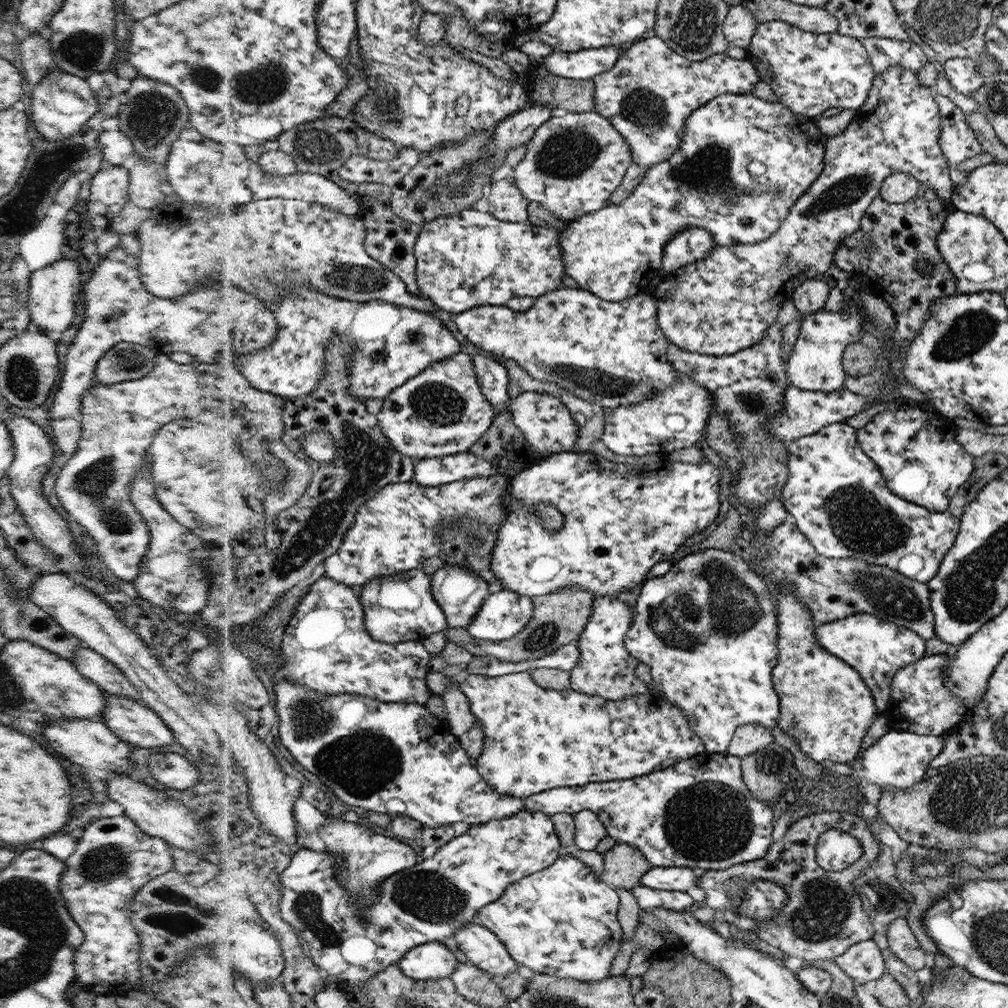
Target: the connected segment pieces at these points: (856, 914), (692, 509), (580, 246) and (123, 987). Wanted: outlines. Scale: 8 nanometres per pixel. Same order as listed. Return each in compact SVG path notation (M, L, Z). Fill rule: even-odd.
M823 812L802 817L792 823L781 840L773 844L766 853L766 858L734 865L724 870L707 870L697 880L697 886L704 890L705 902L710 908L724 911L725 920L732 924L738 920L737 912L741 898L745 895L746 885L755 879L770 881L782 885L789 892L789 902L778 915L772 918L770 935L775 944L789 956L802 957L805 962L813 960L833 960L846 952L853 944L872 939L874 928L863 909L861 896L853 887L853 882L873 864L880 854L880 846L866 821L856 815L844 812ZM828 829L838 829L852 834L860 840L862 856L846 870L840 872L820 868L816 862L818 837ZM743 877L738 882L738 893L730 901L730 895L724 889L724 882L729 878ZM745 877L745 879L744 879ZM749 877L749 878L748 878Z
M570 451L561 452L548 456L532 466L518 472L514 477L510 479L509 494L517 501L511 506L511 513L506 518L504 524L498 529L497 538L499 539L496 548L492 554L492 566L489 568L493 570L495 580L501 584L501 588L504 590L512 590L516 594L530 596L532 598L538 596L547 596L554 591L561 588L572 586L582 587L583 589L592 591L596 597L604 596L605 594L622 594L628 593L637 584L640 584L644 580L644 576L648 576L653 566L666 560L666 554L674 554L682 542L690 540L696 534L702 532L706 526L708 526L714 518L718 516L720 502L718 502L719 484L720 478L722 478L722 470L714 468L712 462L706 462L699 464L682 463L682 462L670 462L665 457L661 462L654 465L624 465L622 463L614 463L602 456L595 455L591 451ZM540 502L546 502L546 504L552 504L556 507L564 516L564 523L560 529L555 533L548 533L542 526L538 526L536 513L526 512L531 506L536 506Z
M724 94L720 97L713 98L712 101L707 102L706 105L701 106L700 109L696 109L691 113L691 116L687 118L684 139L677 152L668 161L650 167L644 178L642 178L642 183L634 188L630 197L618 205L609 204L604 209L586 213L579 219L572 221L562 231L559 247L562 262L565 265L565 274L571 276L582 289L587 290L590 294L594 294L596 298L607 302L620 302L620 300L626 300L626 298L638 295L649 286L652 278L662 269L661 262L664 260L665 244L675 236L678 236L678 232L686 230L690 226L692 228L702 228L702 230L706 230L706 232L712 234L713 241L717 244L717 247L756 244L766 241L766 239L770 238L770 236L774 235L780 229L782 222L789 216L797 201L809 190L810 186L814 185L818 176L822 174L825 166L824 157L828 138L828 136L820 132L817 124L813 126L811 118L802 120L795 116L789 108L786 108L779 102L770 104L769 101L764 102L764 100L760 100L760 98L752 94ZM751 162L764 164L766 166L766 172L760 174L760 176L752 176L748 172L748 165Z
M128 815L114 816L114 818L96 818L91 821L90 826L84 829L83 834L79 838L77 847L75 851L65 860L65 869L61 876L61 881L59 882L60 894L62 898L66 901L66 908L68 912L72 915L76 925L80 927L82 933L85 936L84 942L78 946L76 949L76 954L72 962L72 967L74 968L75 978L74 981L81 982L83 987L95 994L108 994L108 995L120 995L125 993L138 984L138 980L141 978L140 965L139 965L139 954L141 949L140 939L134 925L130 922L129 912L130 905L134 900L138 890L140 890L147 882L150 882L153 878L168 872L173 869L173 849L165 840L162 838L153 837L149 834L144 834L144 831L140 830L136 826L135 821L133 821Z

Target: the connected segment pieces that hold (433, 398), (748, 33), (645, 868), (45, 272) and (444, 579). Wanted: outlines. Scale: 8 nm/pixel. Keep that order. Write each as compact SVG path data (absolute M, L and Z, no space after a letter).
M466 352L433 362L424 373L394 390L384 401L378 414L382 430L396 450L416 461L470 452L485 437L496 416L494 406L480 390L470 353Z
M740 5L730 6L724 31L730 46L746 48L751 43L752 35L757 27L757 20L750 9Z
M616 843L603 859L602 882L629 891L640 885L644 874L654 867L642 851L626 843Z
M61 257L60 260L35 270L29 280L28 312L32 320L31 326L57 338L69 328L76 316L80 287L80 268L75 259Z
M449 563L448 566L438 570L433 577L433 591L448 615L449 626L451 628L468 628L490 594L489 584L481 576L474 574L473 570L452 566Z

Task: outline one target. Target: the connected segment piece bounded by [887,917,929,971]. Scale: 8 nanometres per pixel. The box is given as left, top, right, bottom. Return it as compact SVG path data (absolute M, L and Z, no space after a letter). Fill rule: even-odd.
M905 917L895 919L887 930L890 951L906 966L917 971L929 965L928 952L922 948L916 935L912 933Z

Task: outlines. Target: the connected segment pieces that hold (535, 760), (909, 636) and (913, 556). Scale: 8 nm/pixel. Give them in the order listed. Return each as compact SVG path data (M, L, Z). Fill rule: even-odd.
M527 671L514 672L496 677L478 674L466 675L461 681L461 688L469 696L470 713L476 719L475 724L483 730L483 749L481 755L476 758L477 769L480 771L482 778L485 778L486 782L496 792L500 792L500 794L514 795L525 800L534 794L561 787L584 786L592 782L609 782L642 777L660 768L660 762L662 760L674 758L674 760L683 761L705 752L705 744L702 738L690 726L686 715L682 714L682 710L675 704L670 704L666 697L660 696L657 692L633 694L632 696L622 698L622 700L615 700L616 702L614 702L598 695L584 694L570 688L565 690L549 690L546 687L540 687L534 683L533 676Z
M854 613L840 621L827 622L815 629L818 644L829 654L853 666L869 686L876 698L877 713L886 711L890 698L890 685L894 676L905 666L920 661L926 656L926 639L908 627L888 622L878 615Z
M838 422L787 444L789 478L781 501L787 512L795 518L802 534L826 558L855 558L876 563L897 570L915 581L927 583L940 572L941 562L948 556L960 532L960 520L949 510L931 511L890 491L877 463L858 443L856 431L848 423Z

